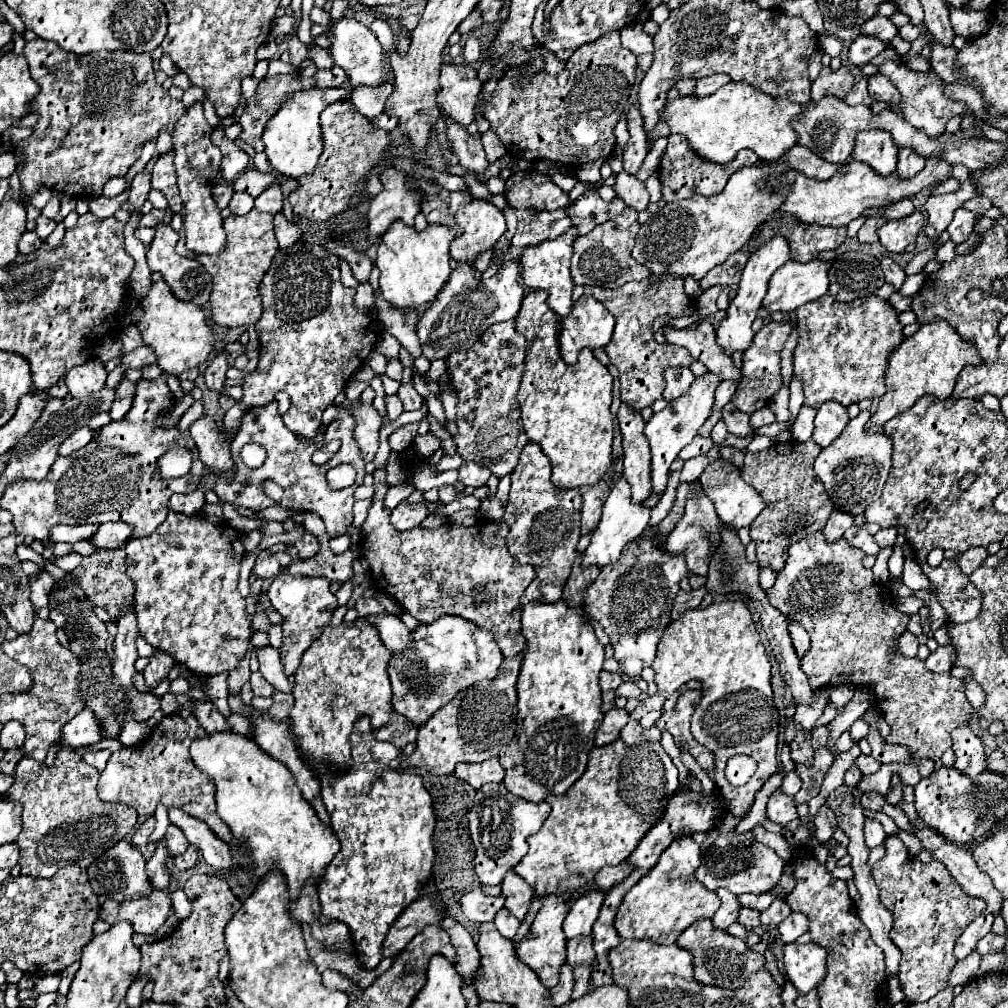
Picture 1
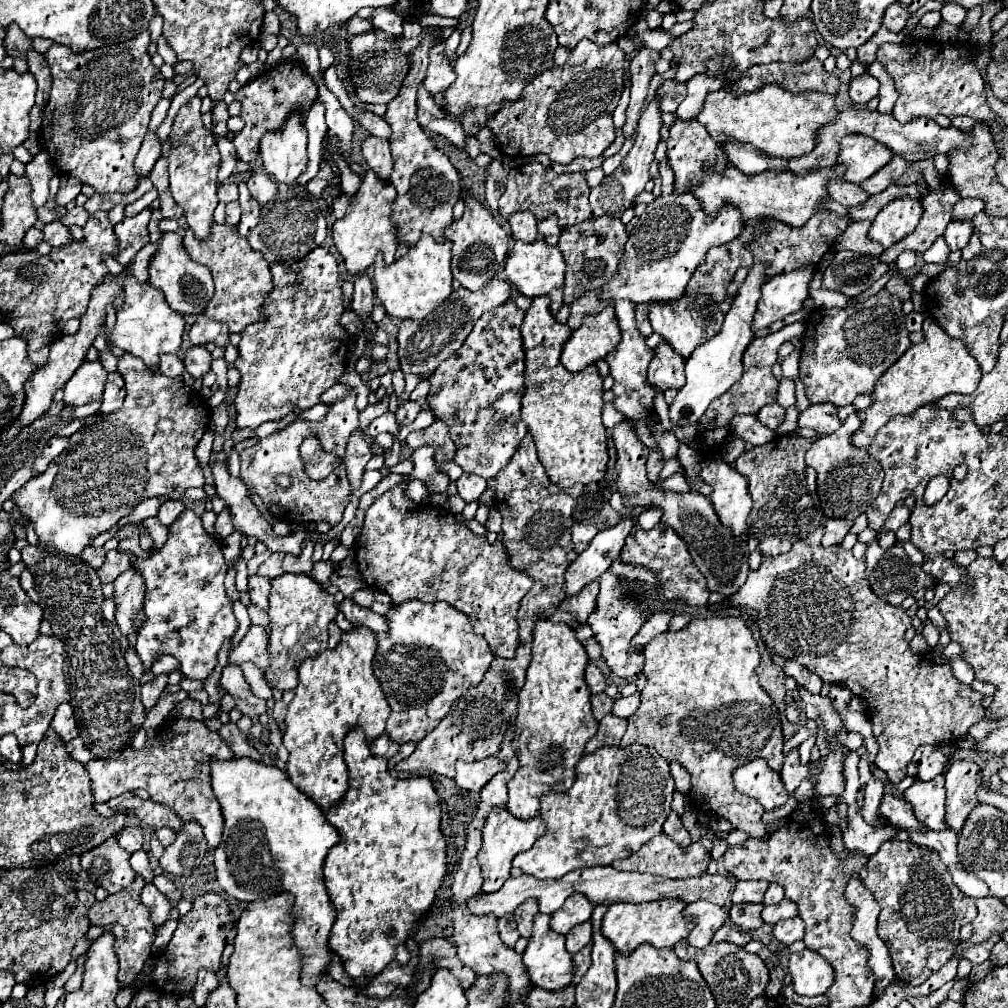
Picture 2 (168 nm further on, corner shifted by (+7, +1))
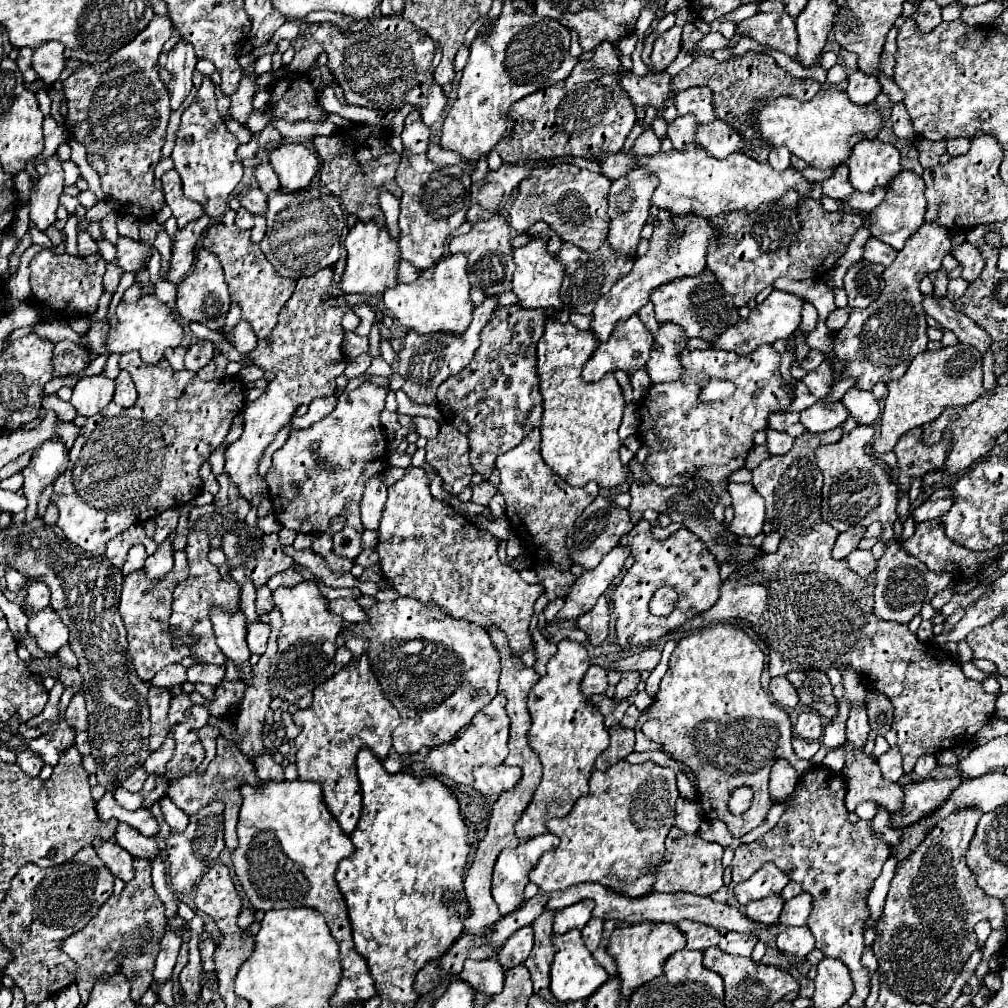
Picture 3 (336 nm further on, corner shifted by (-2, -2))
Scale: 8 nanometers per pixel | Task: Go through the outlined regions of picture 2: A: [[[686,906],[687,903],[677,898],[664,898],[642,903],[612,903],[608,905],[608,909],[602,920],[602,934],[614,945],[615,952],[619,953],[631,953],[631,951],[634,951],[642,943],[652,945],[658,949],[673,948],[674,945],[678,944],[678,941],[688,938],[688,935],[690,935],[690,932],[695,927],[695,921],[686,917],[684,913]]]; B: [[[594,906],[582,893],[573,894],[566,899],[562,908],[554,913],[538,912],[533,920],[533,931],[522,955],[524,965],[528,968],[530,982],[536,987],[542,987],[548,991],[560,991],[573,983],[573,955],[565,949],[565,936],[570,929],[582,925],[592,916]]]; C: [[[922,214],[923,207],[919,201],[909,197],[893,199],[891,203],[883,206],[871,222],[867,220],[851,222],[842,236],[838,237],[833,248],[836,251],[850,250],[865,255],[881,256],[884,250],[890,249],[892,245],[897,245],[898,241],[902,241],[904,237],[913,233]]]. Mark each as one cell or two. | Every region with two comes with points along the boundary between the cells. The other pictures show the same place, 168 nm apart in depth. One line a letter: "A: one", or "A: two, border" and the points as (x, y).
A: one
B: two, border (551, 914), (549, 926), (564, 936)
C: two, border (871, 222), (867, 236), (871, 240), (878, 242), (885, 249)

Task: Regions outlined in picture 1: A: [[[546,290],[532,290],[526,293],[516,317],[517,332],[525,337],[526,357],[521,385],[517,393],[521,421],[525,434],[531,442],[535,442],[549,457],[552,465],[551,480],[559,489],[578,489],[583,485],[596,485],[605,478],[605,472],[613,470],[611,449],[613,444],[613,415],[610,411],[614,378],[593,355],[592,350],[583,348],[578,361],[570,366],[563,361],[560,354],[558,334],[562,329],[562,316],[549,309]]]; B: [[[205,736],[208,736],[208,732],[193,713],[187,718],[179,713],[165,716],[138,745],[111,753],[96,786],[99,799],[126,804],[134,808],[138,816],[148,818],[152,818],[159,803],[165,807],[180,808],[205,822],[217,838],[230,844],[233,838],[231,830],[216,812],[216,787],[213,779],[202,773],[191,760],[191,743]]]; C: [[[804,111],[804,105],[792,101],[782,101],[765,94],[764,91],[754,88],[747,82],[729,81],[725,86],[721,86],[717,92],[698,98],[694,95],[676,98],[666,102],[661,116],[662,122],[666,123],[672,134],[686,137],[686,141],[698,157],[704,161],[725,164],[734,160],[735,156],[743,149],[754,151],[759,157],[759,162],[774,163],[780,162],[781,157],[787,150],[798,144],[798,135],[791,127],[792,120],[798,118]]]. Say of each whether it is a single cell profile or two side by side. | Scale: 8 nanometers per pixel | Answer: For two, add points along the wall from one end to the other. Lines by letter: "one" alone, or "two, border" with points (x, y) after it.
A: one
B: one
C: one

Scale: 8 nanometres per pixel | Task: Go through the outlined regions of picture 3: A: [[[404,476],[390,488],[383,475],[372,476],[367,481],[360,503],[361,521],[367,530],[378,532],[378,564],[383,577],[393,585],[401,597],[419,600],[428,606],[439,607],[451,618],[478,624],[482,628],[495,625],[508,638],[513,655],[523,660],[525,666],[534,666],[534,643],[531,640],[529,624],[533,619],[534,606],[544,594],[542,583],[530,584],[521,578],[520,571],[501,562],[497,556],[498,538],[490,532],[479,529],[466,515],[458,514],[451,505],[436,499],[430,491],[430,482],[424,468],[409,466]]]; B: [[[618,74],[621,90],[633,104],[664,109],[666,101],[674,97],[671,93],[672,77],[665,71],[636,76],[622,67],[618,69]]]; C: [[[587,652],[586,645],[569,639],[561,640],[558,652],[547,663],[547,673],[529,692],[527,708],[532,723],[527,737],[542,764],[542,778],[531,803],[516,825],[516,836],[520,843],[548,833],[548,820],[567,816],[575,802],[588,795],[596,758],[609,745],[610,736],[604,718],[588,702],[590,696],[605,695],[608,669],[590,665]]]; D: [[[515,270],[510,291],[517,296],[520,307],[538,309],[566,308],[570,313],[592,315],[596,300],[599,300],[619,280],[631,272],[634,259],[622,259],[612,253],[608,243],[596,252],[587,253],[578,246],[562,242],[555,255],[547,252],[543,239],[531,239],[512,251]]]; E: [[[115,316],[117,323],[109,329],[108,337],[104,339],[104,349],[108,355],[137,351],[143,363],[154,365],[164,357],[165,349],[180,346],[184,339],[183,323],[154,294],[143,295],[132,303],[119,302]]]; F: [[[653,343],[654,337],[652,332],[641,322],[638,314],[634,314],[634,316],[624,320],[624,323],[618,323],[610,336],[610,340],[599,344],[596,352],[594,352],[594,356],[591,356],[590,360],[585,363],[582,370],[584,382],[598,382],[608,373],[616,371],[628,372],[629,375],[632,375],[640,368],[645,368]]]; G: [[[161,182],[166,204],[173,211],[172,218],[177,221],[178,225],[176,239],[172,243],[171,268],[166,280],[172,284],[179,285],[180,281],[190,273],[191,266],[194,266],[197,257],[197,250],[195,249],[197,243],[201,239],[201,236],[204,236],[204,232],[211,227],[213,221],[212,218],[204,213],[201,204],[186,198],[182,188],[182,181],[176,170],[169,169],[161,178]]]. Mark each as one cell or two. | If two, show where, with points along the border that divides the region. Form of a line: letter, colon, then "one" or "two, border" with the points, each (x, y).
A: two, border (388, 488), (383, 510), (378, 531)
B: one
C: two, border (590, 665), (584, 672), (579, 684), (580, 691), (588, 698)
D: two, border (554, 255), (563, 268), (559, 297), (564, 306)
E: one
F: one
G: two, border (203, 212), (197, 219), (192, 219), (185, 226), (178, 229)

